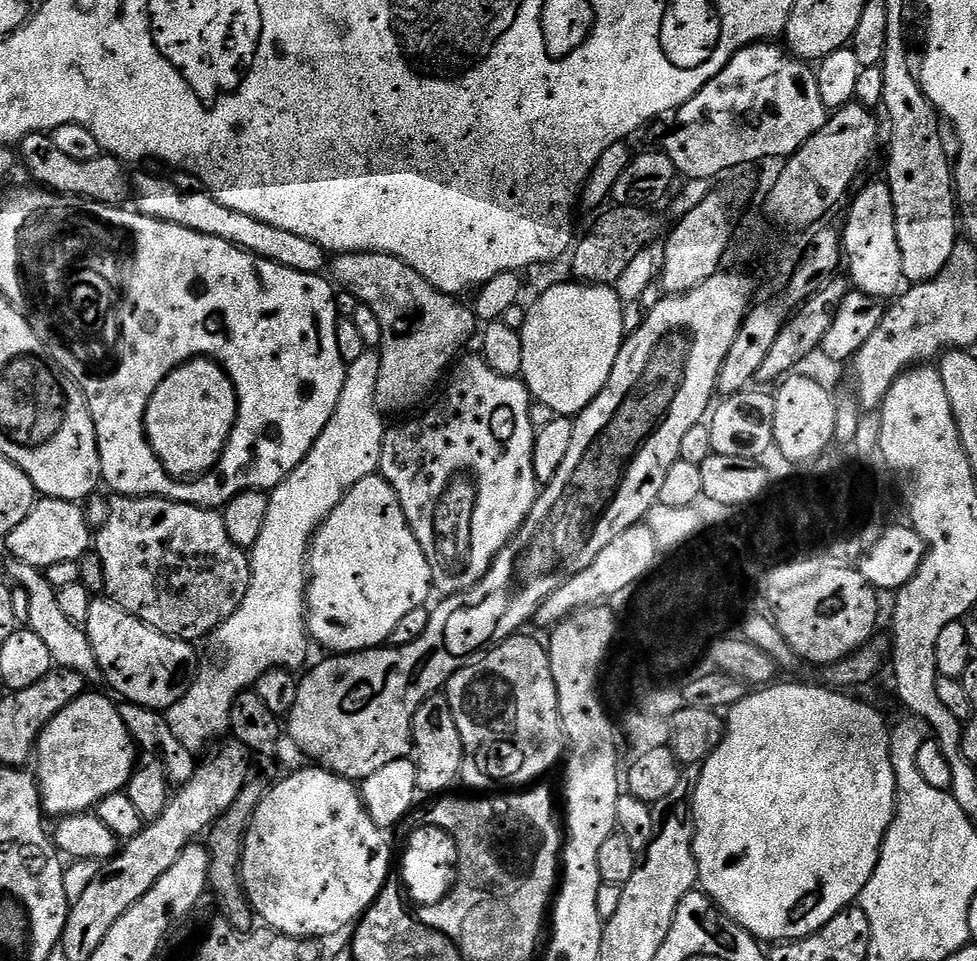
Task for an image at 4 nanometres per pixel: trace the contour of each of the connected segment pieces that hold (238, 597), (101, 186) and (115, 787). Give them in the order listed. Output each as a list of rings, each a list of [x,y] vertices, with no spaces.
[[[121,496],[115,497],[116,501],[108,508],[108,517],[104,520],[100,532],[94,536],[94,551],[100,556],[102,570],[104,571],[104,587],[107,599],[119,608],[129,612],[134,618],[148,624],[154,630],[166,634],[175,640],[187,640],[197,642],[208,638],[216,629],[220,628],[231,616],[236,613],[238,606],[242,606],[242,598],[246,598],[246,590],[250,590],[250,578],[252,577],[252,565],[250,556],[245,549],[236,545],[230,533],[226,530],[226,522],[223,515],[215,508],[199,508],[197,504],[183,504],[177,500],[166,500],[162,496]]]
[[[35,132],[18,145],[18,156],[22,168],[33,176],[41,189],[57,193],[61,196],[78,196],[82,200],[93,200],[99,204],[120,206],[125,203],[128,192],[130,196],[130,176],[124,173],[125,165],[116,157],[102,154],[97,160],[90,162],[74,162],[67,154],[62,154],[58,146],[54,146],[51,135],[47,132]]]
[[[85,691],[42,730],[34,753],[34,775],[49,817],[74,816],[95,809],[103,796],[127,789],[138,767],[138,745],[122,722],[120,709],[104,696]]]

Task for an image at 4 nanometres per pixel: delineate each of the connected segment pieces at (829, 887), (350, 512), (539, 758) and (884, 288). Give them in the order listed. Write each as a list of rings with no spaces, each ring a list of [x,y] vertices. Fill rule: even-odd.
[[[773,683],[771,686],[761,687],[759,690],[752,690],[747,696],[742,698],[740,702],[726,712],[726,731],[722,737],[720,744],[708,758],[704,760],[700,769],[700,781],[696,784],[696,800],[691,801],[692,819],[696,821],[696,837],[694,838],[694,854],[696,855],[696,874],[698,877],[699,887],[704,895],[712,899],[720,911],[726,913],[728,917],[738,926],[742,926],[750,935],[755,936],[761,942],[791,942],[793,940],[805,940],[807,936],[812,936],[818,930],[822,930],[822,926],[826,926],[826,922],[830,922],[830,918],[834,918],[839,912],[845,911],[849,906],[855,905],[860,899],[860,891],[866,886],[866,882],[870,882],[870,874],[874,874],[874,866],[878,866],[878,858],[880,857],[880,848],[884,845],[884,835],[888,833],[888,827],[892,821],[892,815],[896,812],[896,779],[894,778],[894,766],[890,766],[890,750],[888,749],[888,738],[890,735],[889,725],[884,725],[884,720],[871,708],[868,704],[863,704],[860,700],[855,700],[855,695],[849,694],[844,690],[833,690],[827,686],[819,686],[815,688],[812,684],[780,684]]]
[[[379,474],[362,478],[362,482],[355,484],[346,494],[346,498],[342,498],[340,505],[326,518],[324,525],[316,531],[316,535],[312,537],[308,571],[310,575],[306,593],[306,632],[315,643],[317,640],[322,647],[329,648],[327,651],[332,654],[367,652],[373,648],[387,645],[394,634],[394,626],[398,626],[398,622],[402,622],[402,618],[406,618],[406,614],[410,614],[410,610],[425,607],[429,603],[428,595],[433,595],[434,592],[430,562],[426,558],[422,546],[418,546],[418,538],[414,538],[414,530],[410,526],[410,522],[406,522],[406,514],[402,510],[402,502],[398,502],[398,494],[394,494],[390,482],[386,482],[384,477]]]
[[[513,634],[507,640],[499,641],[479,658],[465,663],[448,679],[446,695],[454,710],[454,722],[458,722],[458,734],[464,743],[460,780],[472,788],[504,790],[500,788],[528,784],[546,775],[556,763],[559,765],[565,755],[566,726],[560,721],[558,690],[550,670],[548,649],[543,643],[539,644],[524,635]]]
[[[887,183],[870,184],[853,200],[842,231],[842,252],[846,257],[846,276],[855,291],[881,302],[901,291],[900,284],[905,283],[902,250],[898,246],[894,198]]]

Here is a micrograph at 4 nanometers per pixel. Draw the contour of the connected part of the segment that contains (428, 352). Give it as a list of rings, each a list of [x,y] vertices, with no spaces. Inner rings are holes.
[[[342,252],[333,260],[336,261],[333,264],[331,261],[330,264],[330,272],[332,268],[333,276],[331,279],[337,285],[340,283],[348,291],[345,293],[349,297],[370,306],[370,310],[374,310],[374,315],[382,322],[382,344],[378,349],[380,357],[378,386],[374,386],[376,405],[384,414],[404,412],[407,408],[414,407],[439,382],[440,375],[442,375],[442,380],[453,361],[465,351],[463,348],[467,346],[468,339],[472,335],[474,335],[473,337],[477,335],[478,321],[475,311],[469,305],[467,308],[462,302],[463,299],[439,292],[433,284],[426,282],[426,278],[422,278],[422,274],[418,274],[418,270],[406,266],[406,262],[402,262],[390,254]]]

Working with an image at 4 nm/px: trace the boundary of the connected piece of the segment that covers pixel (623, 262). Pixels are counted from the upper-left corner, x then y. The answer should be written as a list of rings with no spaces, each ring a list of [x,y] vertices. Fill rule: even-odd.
[[[609,207],[601,211],[596,225],[575,241],[571,249],[572,272],[577,281],[582,284],[607,284],[615,286],[622,274],[626,274],[626,266],[653,247],[656,235],[660,232],[660,220],[655,211],[646,208]]]

